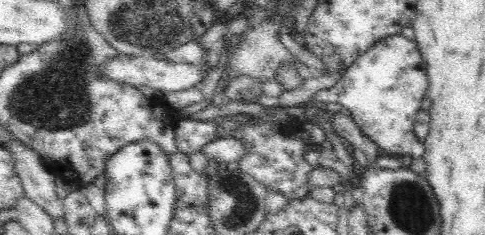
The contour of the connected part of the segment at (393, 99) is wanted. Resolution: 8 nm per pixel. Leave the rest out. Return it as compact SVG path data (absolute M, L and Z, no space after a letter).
M401 34L378 40L345 68L345 74L333 88L319 90L311 102L316 105L337 103L349 111L355 125L373 140L382 154L422 158L425 145L414 134L417 114L427 97L427 67L417 43Z

